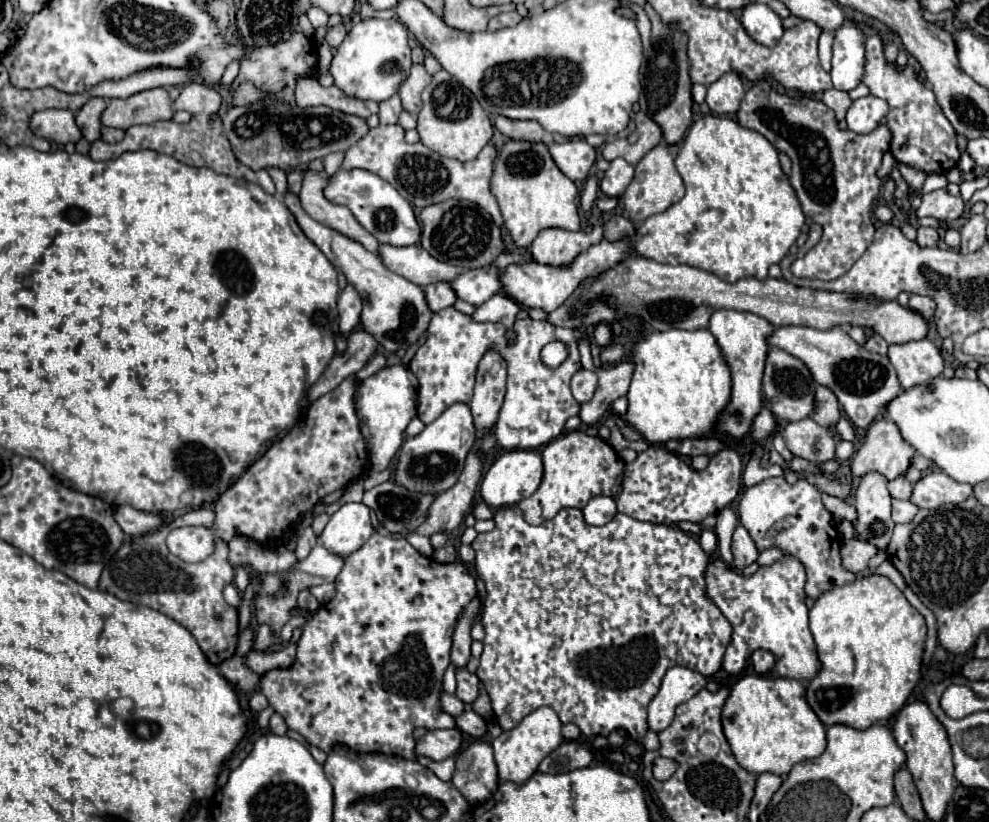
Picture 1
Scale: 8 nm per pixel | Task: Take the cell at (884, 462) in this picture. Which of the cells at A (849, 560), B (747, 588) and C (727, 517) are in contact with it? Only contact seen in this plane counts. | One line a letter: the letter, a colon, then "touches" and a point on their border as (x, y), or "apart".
A: apart
B: apart
C: apart

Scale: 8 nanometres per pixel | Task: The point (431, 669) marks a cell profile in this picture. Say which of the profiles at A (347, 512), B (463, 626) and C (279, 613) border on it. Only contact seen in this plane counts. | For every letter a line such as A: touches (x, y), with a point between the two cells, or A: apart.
A: touches (362, 545)
B: touches (454, 629)
C: touches (340, 571)

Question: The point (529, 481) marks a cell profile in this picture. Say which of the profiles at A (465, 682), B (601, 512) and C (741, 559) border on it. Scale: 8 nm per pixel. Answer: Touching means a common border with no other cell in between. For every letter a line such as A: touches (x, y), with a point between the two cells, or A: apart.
A: apart
B: apart
C: apart

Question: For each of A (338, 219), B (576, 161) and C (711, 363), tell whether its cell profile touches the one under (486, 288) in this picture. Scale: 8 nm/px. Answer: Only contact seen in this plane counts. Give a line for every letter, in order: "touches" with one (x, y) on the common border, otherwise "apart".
A: apart
B: apart
C: apart

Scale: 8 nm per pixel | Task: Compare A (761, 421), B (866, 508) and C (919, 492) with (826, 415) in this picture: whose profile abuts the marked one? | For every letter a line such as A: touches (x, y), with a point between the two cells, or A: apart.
A: apart
B: apart
C: apart

